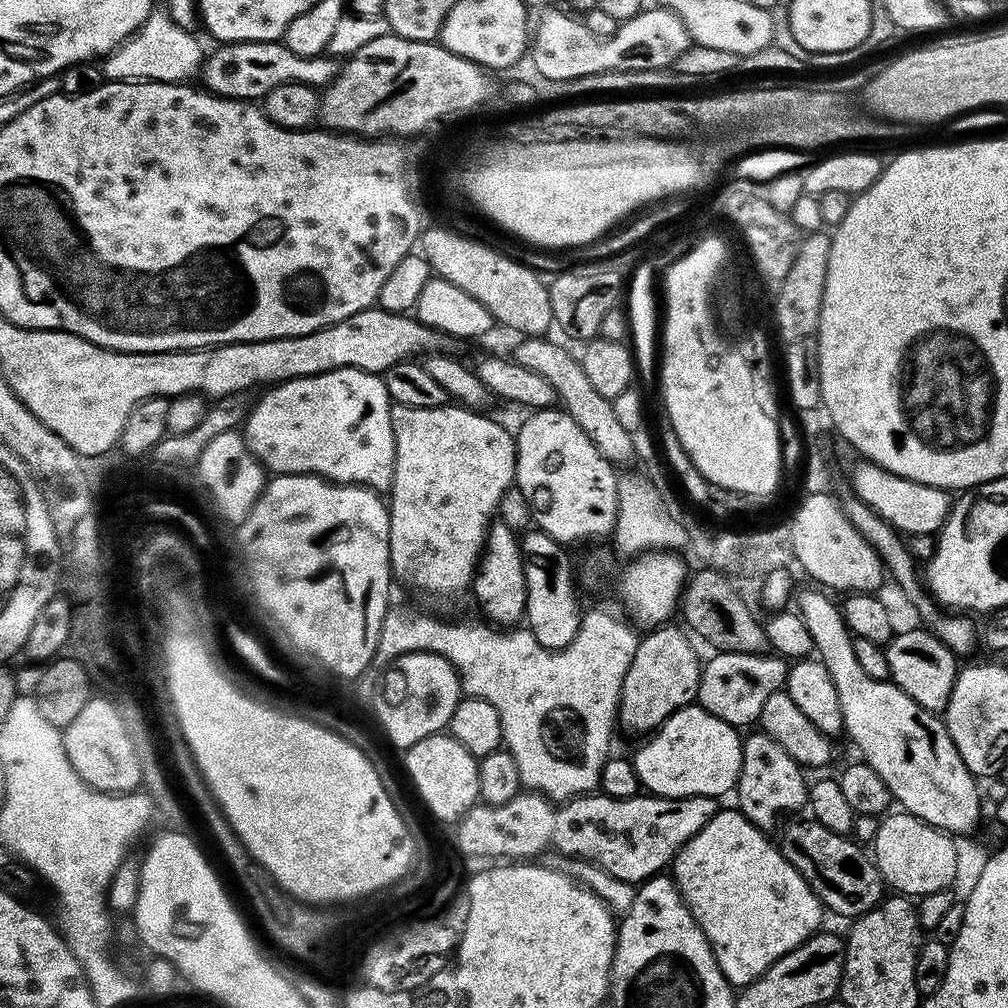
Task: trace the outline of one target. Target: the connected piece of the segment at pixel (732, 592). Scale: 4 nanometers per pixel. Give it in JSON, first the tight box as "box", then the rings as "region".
{"box":[678,566,769,654],"region":[[[700,566],[696,573],[687,577],[678,605],[684,611],[683,623],[697,637],[701,636],[716,652],[737,652],[738,654],[764,654],[769,651],[768,639],[764,633],[763,623],[748,609],[746,601],[740,597],[727,575],[713,568]]]}

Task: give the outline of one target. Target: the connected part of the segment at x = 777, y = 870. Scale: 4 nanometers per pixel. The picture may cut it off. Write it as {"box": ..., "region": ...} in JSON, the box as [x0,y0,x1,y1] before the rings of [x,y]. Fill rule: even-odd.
{"box":[670,810,826,986],"region":[[[720,810],[717,811],[716,817],[709,824],[702,826],[702,830],[698,830],[698,834],[694,834],[694,838],[690,838],[690,842],[686,842],[686,846],[680,848],[679,854],[676,855],[675,860],[670,865],[670,875],[675,880],[676,887],[679,888],[682,898],[690,910],[690,914],[698,922],[702,934],[706,934],[706,938],[710,942],[712,953],[722,970],[722,974],[728,979],[729,984],[733,986],[743,986],[755,982],[771,964],[778,962],[778,958],[782,958],[790,950],[794,950],[802,942],[806,942],[810,937],[815,936],[817,932],[821,931],[823,924],[820,923],[823,922],[824,916],[826,917],[825,907],[820,903],[819,898],[803,874],[785,858],[773,841],[771,844],[764,836],[767,836],[765,829],[759,828],[756,824],[751,824],[739,810],[732,810],[732,812]]]}

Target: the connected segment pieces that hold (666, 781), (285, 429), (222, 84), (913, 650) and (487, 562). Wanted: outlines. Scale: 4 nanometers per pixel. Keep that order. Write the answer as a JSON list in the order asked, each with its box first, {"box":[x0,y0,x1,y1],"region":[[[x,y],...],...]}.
[{"box":[631,706,742,797],"region":[[[689,706],[679,708],[673,716],[666,718],[659,728],[647,737],[648,740],[636,756],[631,757],[641,785],[653,796],[715,796],[723,797],[723,792],[731,793],[740,778],[742,766],[742,736],[732,725],[714,718],[705,708]]]},{"box":[242,368,396,493],"region":[[[339,368],[326,374],[307,376],[297,380],[286,380],[275,386],[269,387],[268,392],[252,408],[252,413],[247,413],[242,424],[242,435],[248,451],[264,465],[269,473],[282,476],[322,476],[333,484],[359,484],[371,488],[374,492],[387,493],[392,486],[392,463],[396,461],[396,447],[394,446],[394,430],[392,429],[393,401],[388,399],[388,391],[383,379],[375,372],[363,372],[357,368]]]},{"box":[202,42,342,102],"region":[[[238,42],[237,44],[220,44],[209,51],[202,65],[203,87],[215,96],[225,96],[231,100],[249,102],[263,101],[265,96],[283,84],[311,84],[327,86],[338,75],[342,67],[335,56],[321,54],[302,58],[294,54],[283,42]]]},{"box":[883,628,958,714],"region":[[[908,628],[905,632],[897,631],[892,639],[883,645],[888,675],[891,683],[897,684],[910,698],[914,698],[918,706],[930,713],[940,714],[947,708],[950,694],[954,690],[958,657],[931,630],[920,628]]]},{"box":[471,518,526,630],"region":[[[499,518],[493,519],[488,525],[488,536],[484,539],[484,551],[480,554],[480,562],[476,565],[476,575],[472,577],[471,595],[476,595],[476,600],[480,603],[480,608],[484,611],[483,619],[508,630],[519,625],[524,620],[526,610],[526,570],[522,566],[522,550],[517,533],[506,526]]]}]

